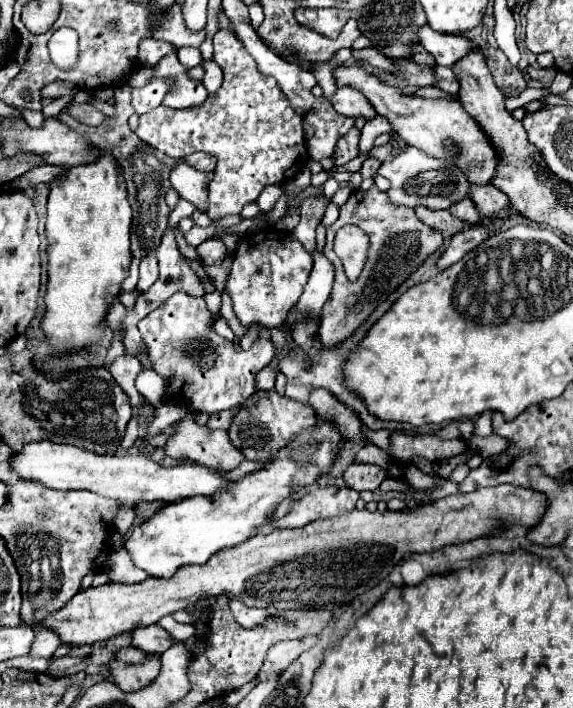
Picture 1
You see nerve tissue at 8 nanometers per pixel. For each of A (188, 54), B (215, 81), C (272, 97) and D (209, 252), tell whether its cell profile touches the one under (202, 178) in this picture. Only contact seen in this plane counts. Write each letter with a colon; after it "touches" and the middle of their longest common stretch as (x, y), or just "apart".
A: apart
B: apart
C: touches (207, 194)
D: apart

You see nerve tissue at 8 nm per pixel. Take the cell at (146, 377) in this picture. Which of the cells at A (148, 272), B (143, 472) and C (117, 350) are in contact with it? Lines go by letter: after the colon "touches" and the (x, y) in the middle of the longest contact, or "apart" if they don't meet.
A: apart
B: apart
C: apart

